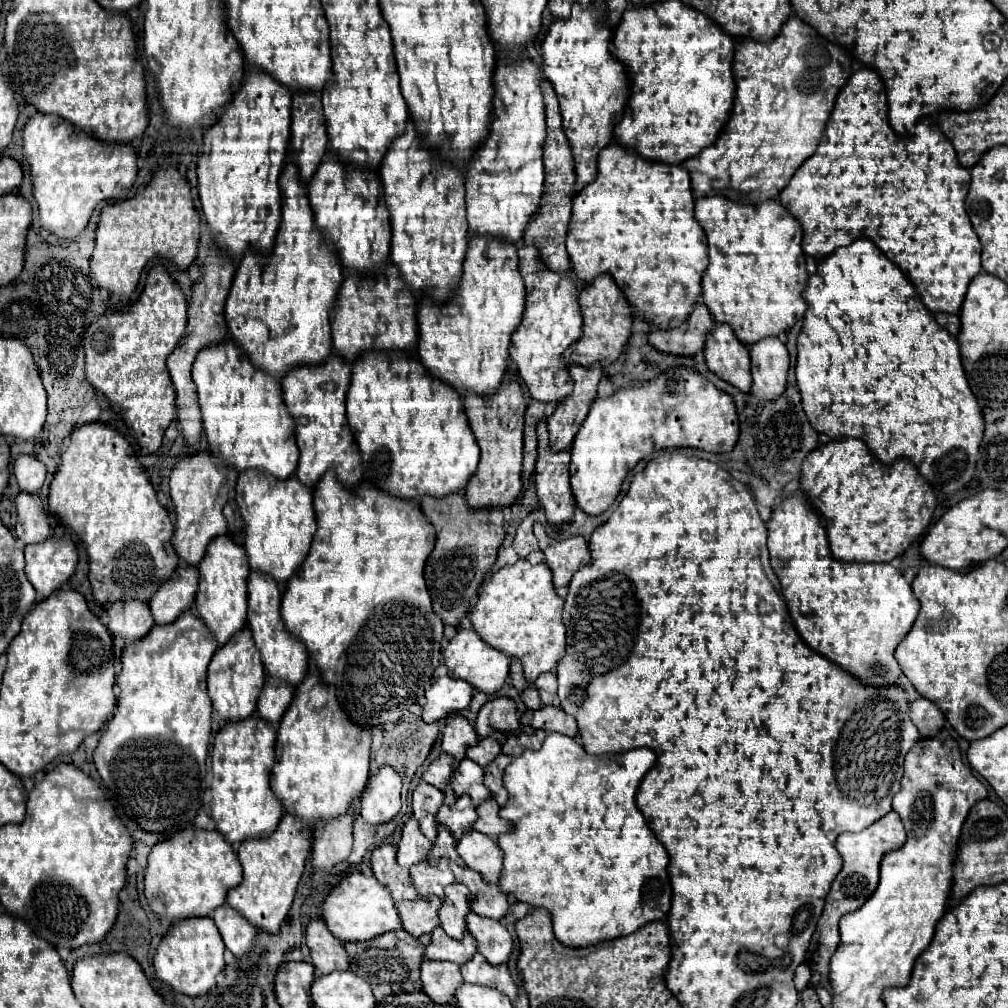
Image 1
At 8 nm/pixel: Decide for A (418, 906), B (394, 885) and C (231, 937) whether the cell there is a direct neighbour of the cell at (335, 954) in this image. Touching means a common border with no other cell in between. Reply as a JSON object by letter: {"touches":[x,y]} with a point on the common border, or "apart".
{"A":"apart","B":"apart","C":"apart"}

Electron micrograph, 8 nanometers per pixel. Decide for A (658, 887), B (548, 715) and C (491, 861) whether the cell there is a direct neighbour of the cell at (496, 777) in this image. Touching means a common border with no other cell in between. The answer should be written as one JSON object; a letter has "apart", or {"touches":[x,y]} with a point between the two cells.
{"A":{"touches":[504,784]},"B":"apart","C":"apart"}

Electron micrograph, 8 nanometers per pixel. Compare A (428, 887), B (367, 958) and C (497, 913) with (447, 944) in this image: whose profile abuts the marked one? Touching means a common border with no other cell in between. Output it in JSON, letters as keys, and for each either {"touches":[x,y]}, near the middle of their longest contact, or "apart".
{"A":"apart","B":{"touches":[425,951]},"C":"apart"}

